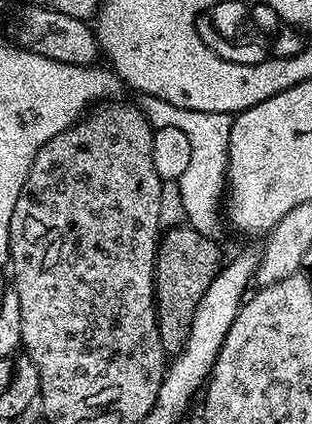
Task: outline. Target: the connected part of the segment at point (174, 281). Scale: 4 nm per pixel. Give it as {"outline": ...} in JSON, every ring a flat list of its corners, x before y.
{"outline":[[181,223,160,236,155,256,155,315,158,317,158,333,164,354,174,357,187,341,189,323,195,315,201,297,221,268,218,240,201,234,190,224]]}

